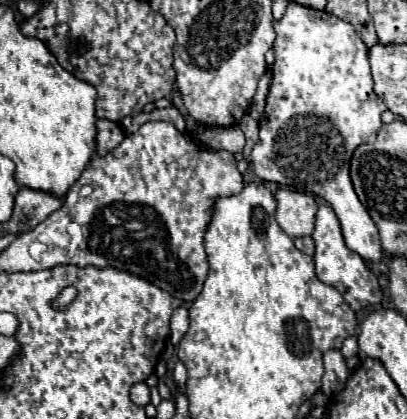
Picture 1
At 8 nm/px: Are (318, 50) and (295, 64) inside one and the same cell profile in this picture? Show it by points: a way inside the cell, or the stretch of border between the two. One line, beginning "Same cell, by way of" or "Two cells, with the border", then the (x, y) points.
Same cell, by way of (313, 60)

